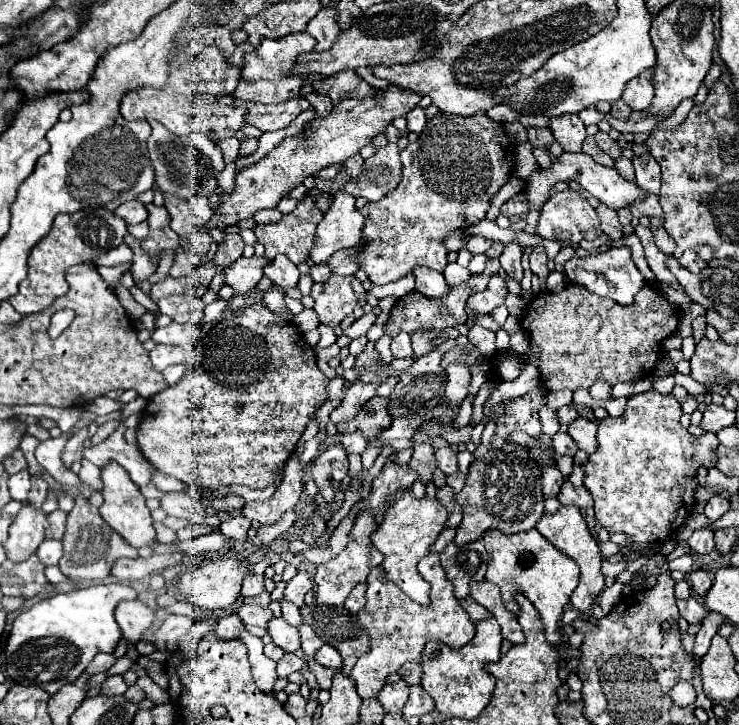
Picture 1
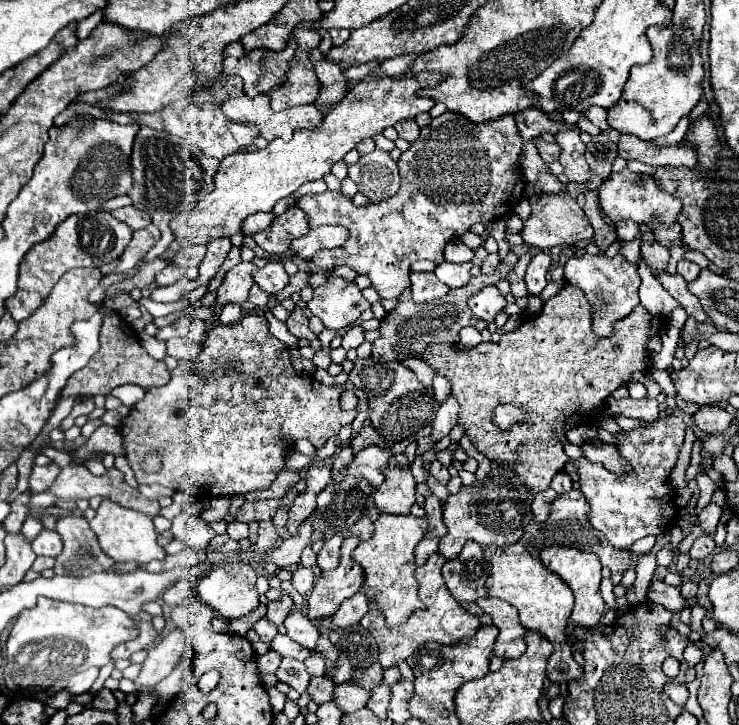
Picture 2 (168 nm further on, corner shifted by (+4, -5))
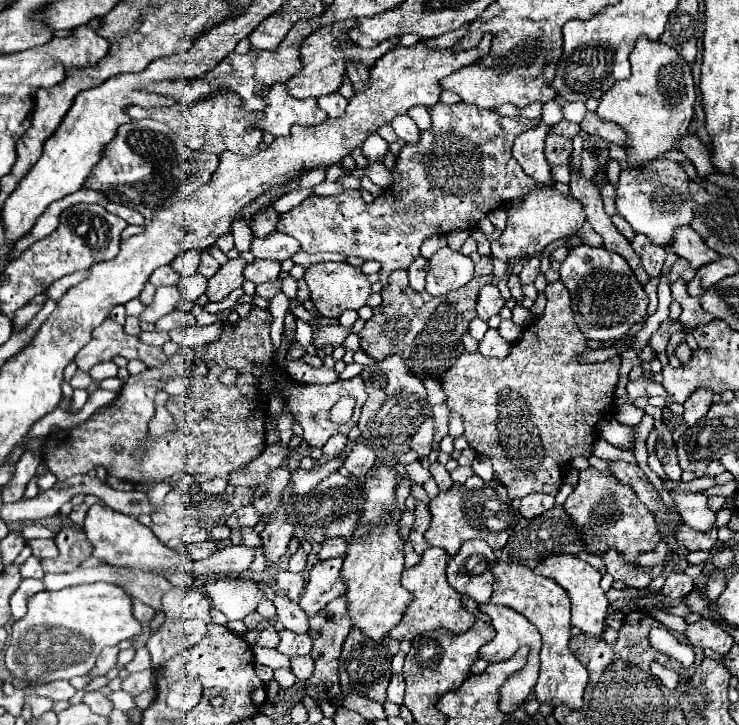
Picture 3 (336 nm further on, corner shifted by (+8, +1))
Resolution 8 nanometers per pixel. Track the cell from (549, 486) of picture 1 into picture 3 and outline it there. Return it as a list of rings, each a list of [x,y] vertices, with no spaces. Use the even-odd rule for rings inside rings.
[[[537,494],[537,496],[527,496],[521,500],[519,504],[519,512],[523,518],[533,518],[541,512],[547,512],[555,506],[555,498],[553,496],[543,496],[543,494]]]

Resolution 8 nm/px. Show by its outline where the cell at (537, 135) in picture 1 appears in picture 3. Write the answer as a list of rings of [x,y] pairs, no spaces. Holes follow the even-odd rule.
[[[549,134],[547,142],[545,142],[545,158],[551,166],[557,164],[567,164],[569,156],[573,152],[573,144],[569,138],[557,136],[557,134]]]

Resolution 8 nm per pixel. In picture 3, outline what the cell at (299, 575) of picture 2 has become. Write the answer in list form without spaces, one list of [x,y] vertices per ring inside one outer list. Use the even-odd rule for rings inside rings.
[[[299,546],[297,552],[289,560],[289,572],[303,572],[305,564],[307,564],[307,552]]]

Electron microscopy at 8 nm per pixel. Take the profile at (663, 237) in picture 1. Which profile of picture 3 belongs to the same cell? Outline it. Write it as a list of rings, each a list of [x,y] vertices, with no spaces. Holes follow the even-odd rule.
[[[637,234],[635,240],[631,242],[631,246],[633,246],[635,254],[641,258],[645,272],[647,272],[651,278],[657,278],[657,276],[661,274],[661,266],[663,266],[663,262],[665,262],[665,258],[667,258],[665,248],[651,244],[643,234]]]

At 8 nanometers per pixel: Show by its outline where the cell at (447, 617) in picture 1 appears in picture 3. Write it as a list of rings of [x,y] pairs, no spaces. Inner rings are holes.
[[[427,548],[421,556],[421,562],[413,568],[407,568],[403,572],[403,586],[407,592],[413,594],[411,604],[407,606],[407,612],[403,614],[401,622],[389,632],[391,638],[397,640],[413,640],[413,636],[433,630],[433,628],[447,628],[453,634],[463,634],[475,624],[475,616],[467,612],[461,604],[461,594],[457,594],[449,582],[447,582],[447,552],[443,548]]]

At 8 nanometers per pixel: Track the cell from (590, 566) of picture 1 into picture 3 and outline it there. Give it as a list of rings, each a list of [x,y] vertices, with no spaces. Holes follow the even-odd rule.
[[[559,554],[559,556],[549,556],[547,560],[543,560],[537,568],[533,568],[533,572],[555,580],[561,588],[567,590],[571,598],[571,624],[573,626],[577,626],[587,636],[601,636],[601,632],[605,630],[605,616],[609,610],[609,602],[607,602],[605,592],[599,586],[601,574],[593,566],[579,560],[577,556]]]

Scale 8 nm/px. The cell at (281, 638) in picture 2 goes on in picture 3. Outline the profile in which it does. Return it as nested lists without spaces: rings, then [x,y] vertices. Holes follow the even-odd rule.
[[[281,630],[279,632],[281,636],[281,642],[277,646],[277,650],[281,654],[287,654],[287,656],[307,656],[311,652],[311,638],[309,634],[295,634],[291,630]]]

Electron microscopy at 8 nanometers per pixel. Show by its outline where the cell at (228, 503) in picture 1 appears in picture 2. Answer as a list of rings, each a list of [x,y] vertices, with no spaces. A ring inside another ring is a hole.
[[[249,314],[235,324],[211,328],[199,356],[195,360],[179,362],[171,374],[171,382],[147,390],[145,398],[131,408],[131,414],[121,424],[121,436],[125,456],[129,458],[139,484],[163,484],[171,490],[191,494],[197,500],[245,494],[246,502],[254,502],[282,498],[287,486],[300,480],[299,470],[283,468],[285,456],[297,440],[305,438],[315,448],[323,448],[327,438],[339,434],[345,424],[351,424],[365,406],[367,396],[351,382],[345,382],[343,386],[325,386],[311,374],[297,372],[291,364],[289,348],[269,332],[267,318],[263,314]],[[345,390],[351,390],[359,398],[359,404],[353,410],[341,408],[339,398]],[[153,452],[161,454],[161,470],[147,474],[141,464],[145,456]]]

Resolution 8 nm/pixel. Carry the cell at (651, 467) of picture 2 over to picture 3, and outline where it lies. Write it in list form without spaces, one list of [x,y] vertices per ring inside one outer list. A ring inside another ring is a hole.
[[[593,466],[579,472],[579,484],[569,494],[563,508],[575,526],[581,528],[579,536],[585,544],[585,550],[595,556],[615,548],[629,564],[635,564],[639,554],[655,550],[661,540],[653,514],[639,502],[637,494],[627,484],[621,484],[615,476],[603,474]]]

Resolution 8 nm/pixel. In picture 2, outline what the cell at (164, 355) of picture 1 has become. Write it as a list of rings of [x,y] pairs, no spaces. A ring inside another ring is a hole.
[[[181,338],[167,342],[167,354],[177,360],[193,360],[199,352],[201,352],[201,344],[193,344]]]

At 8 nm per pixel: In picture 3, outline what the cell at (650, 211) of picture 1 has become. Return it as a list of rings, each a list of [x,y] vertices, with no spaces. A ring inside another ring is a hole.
[[[685,226],[685,228],[677,230],[677,236],[675,236],[673,244],[669,246],[669,250],[679,254],[681,258],[689,260],[689,264],[695,270],[709,264],[709,262],[713,262],[713,260],[717,260],[717,256],[719,256],[711,248],[707,248],[703,238],[691,226]]]

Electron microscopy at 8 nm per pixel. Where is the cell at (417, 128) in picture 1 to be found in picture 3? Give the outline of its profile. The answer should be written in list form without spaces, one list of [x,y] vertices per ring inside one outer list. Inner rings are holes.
[[[407,114],[397,116],[397,118],[391,122],[391,126],[393,126],[395,134],[397,134],[403,142],[407,142],[407,144],[417,144],[417,142],[419,142],[419,128],[417,128],[417,124],[415,124]]]

